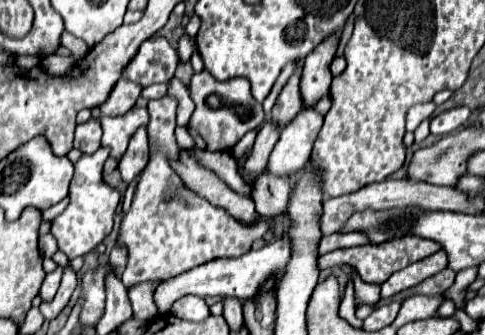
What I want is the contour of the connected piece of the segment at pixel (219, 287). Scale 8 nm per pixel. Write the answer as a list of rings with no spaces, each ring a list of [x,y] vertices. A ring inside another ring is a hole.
[[[282,236],[280,240],[272,240],[272,244],[266,244],[260,250],[250,250],[240,258],[216,258],[212,262],[206,262],[202,266],[196,266],[188,272],[182,272],[174,278],[162,280],[154,288],[154,302],[158,306],[160,314],[170,312],[170,306],[174,300],[186,296],[186,294],[196,294],[196,296],[234,296],[234,298],[252,298],[260,292],[260,284],[268,280],[268,276],[282,274],[284,268],[288,266],[288,260],[292,258],[292,244],[288,236]]]

